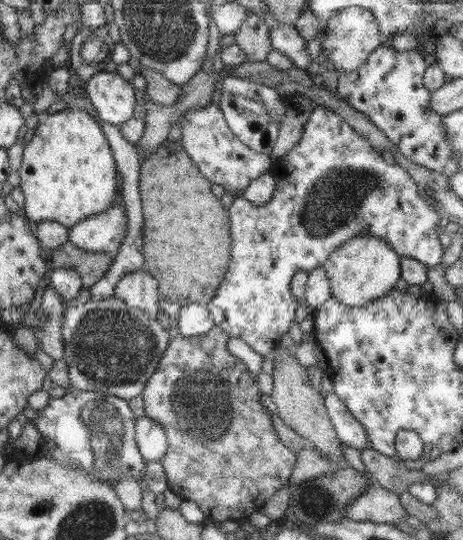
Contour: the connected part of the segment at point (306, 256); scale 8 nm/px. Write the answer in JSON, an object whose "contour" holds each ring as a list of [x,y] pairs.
{"contour":[[[317,106],[313,109],[312,115],[308,122],[306,122],[303,129],[300,140],[294,145],[294,148],[282,158],[278,158],[273,161],[270,172],[276,176],[278,182],[278,188],[275,189],[272,198],[266,204],[260,204],[255,206],[250,201],[245,200],[243,197],[235,197],[232,206],[229,209],[229,221],[230,221],[230,236],[231,236],[231,257],[229,267],[226,274],[219,282],[215,295],[211,301],[207,304],[207,308],[210,311],[210,316],[221,330],[228,337],[240,338],[244,340],[248,346],[254,350],[260,356],[270,356],[274,352],[280,343],[280,338],[286,334],[291,328],[295,320],[295,311],[298,308],[297,298],[291,293],[291,280],[292,277],[299,271],[310,272],[315,268],[323,266],[324,262],[328,260],[328,257],[334,250],[336,250],[341,244],[348,242],[355,236],[370,235],[376,238],[381,238],[388,242],[392,247],[392,250],[398,254],[398,256],[407,256],[413,258],[418,262],[423,262],[426,266],[432,268],[441,264],[442,255],[444,253],[442,244],[438,239],[439,232],[436,227],[440,222],[441,217],[419,194],[417,184],[414,179],[400,166],[388,164],[388,162],[382,159],[381,153],[375,148],[372,148],[368,142],[360,136],[350,125],[346,124],[340,116],[334,114],[332,110],[325,106]]]}

